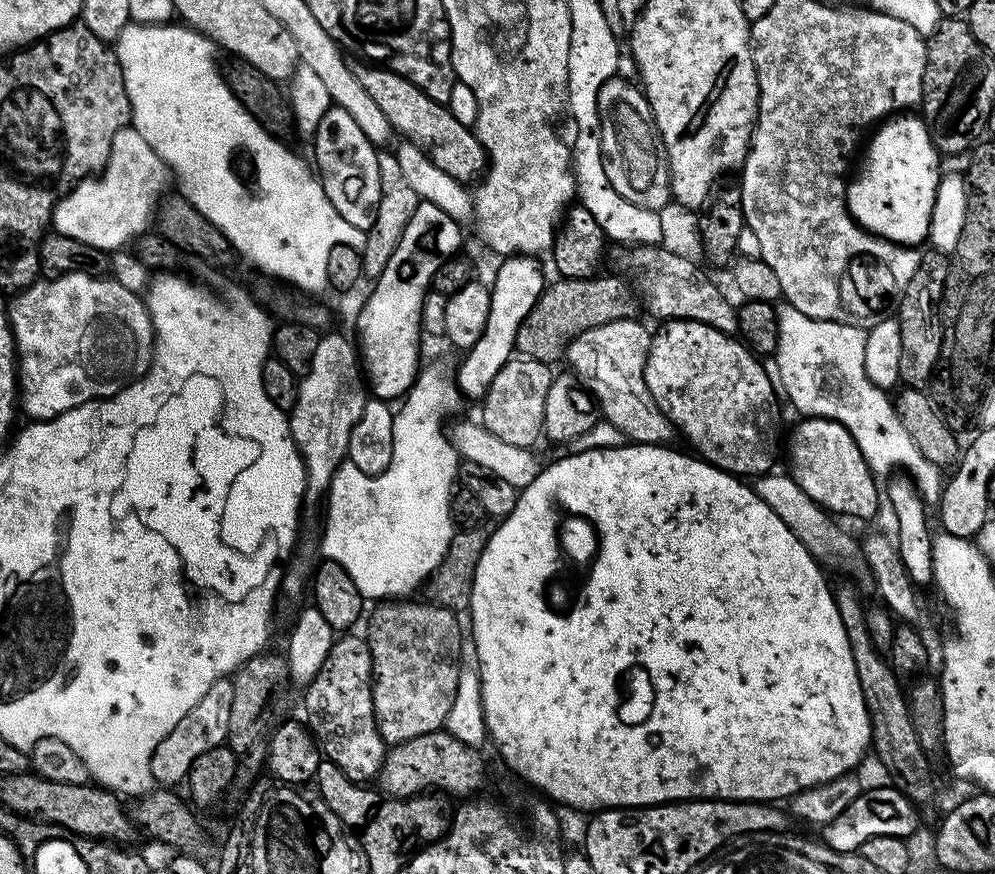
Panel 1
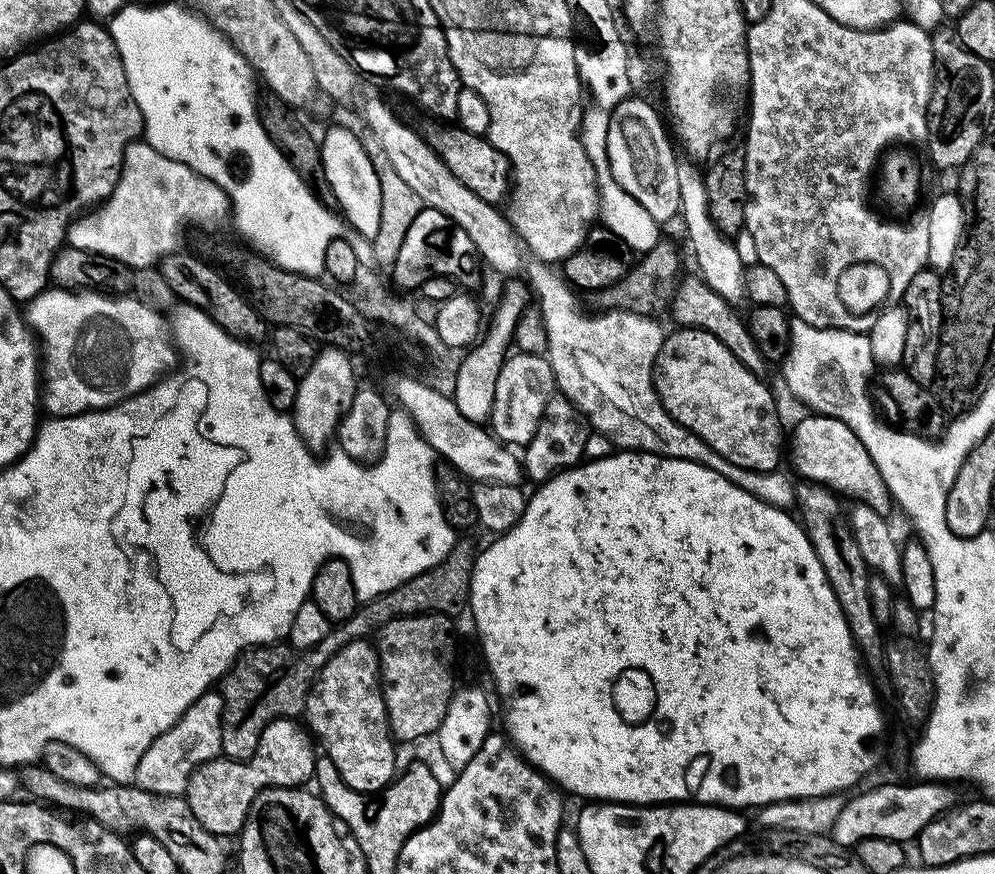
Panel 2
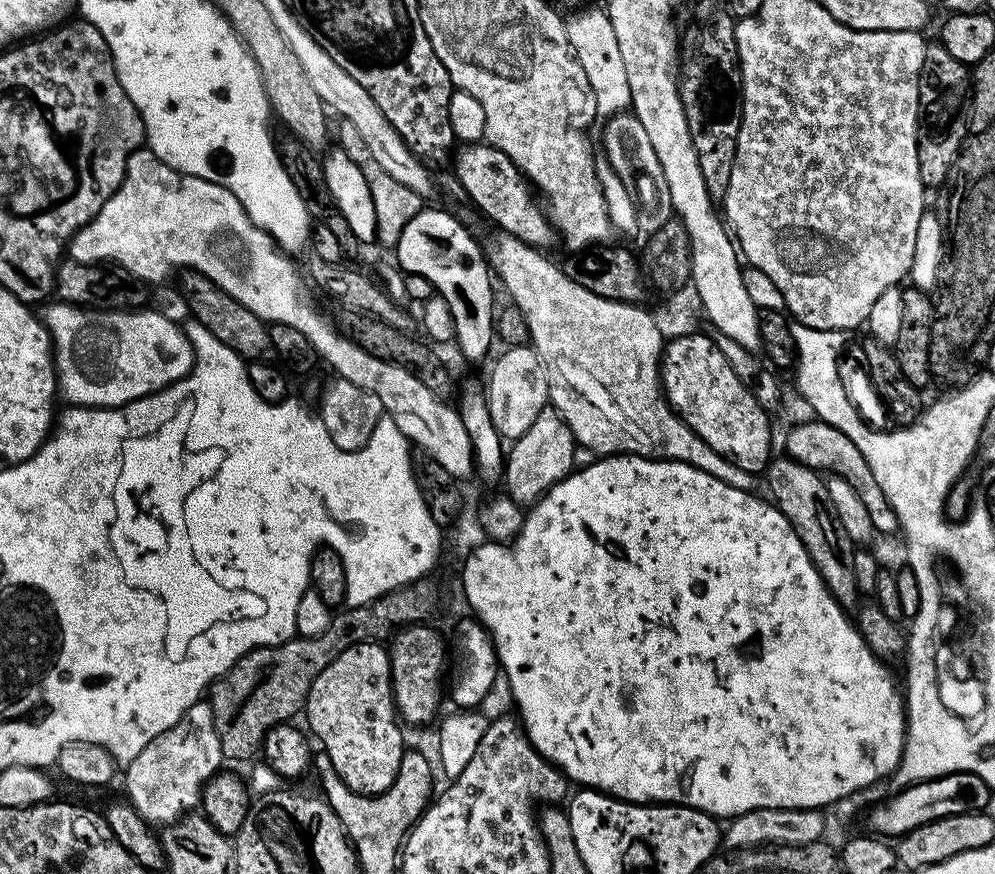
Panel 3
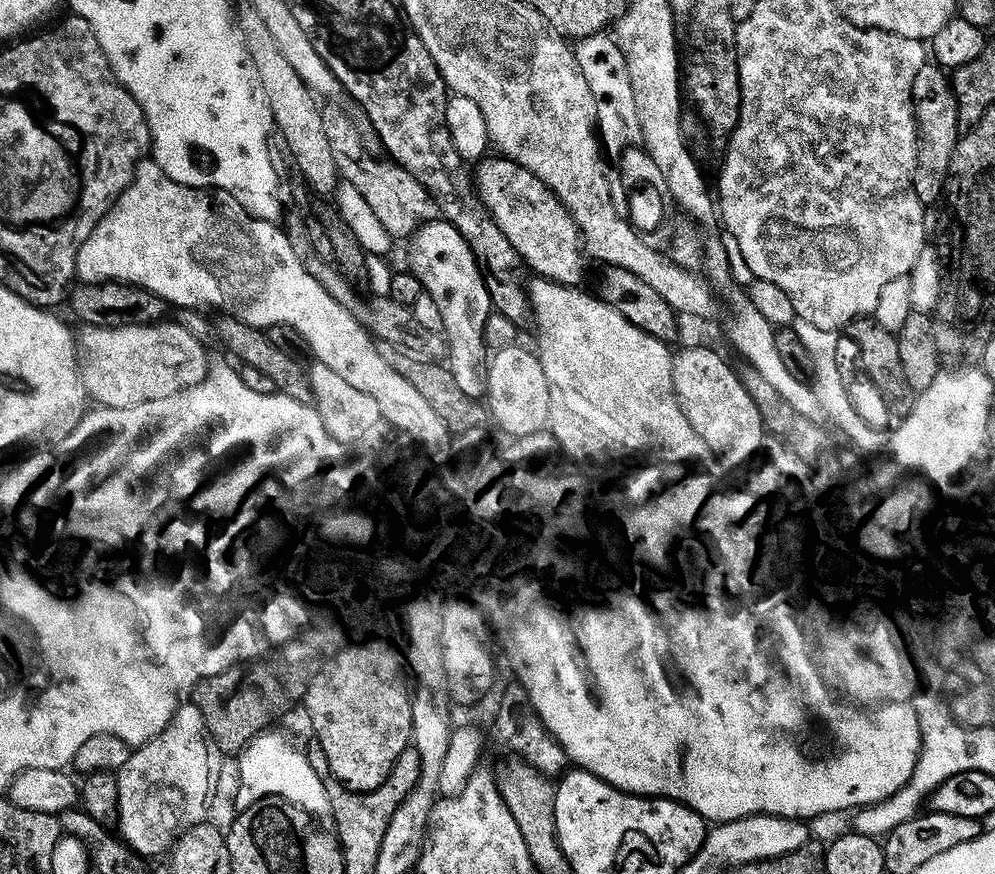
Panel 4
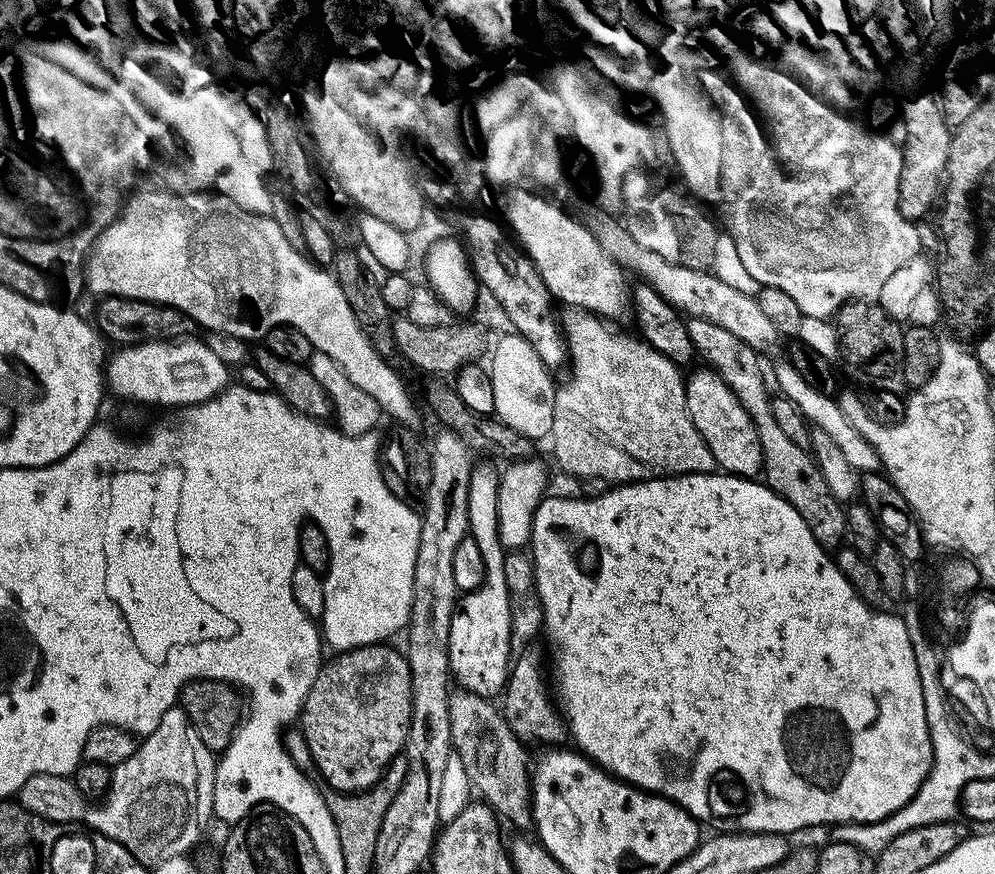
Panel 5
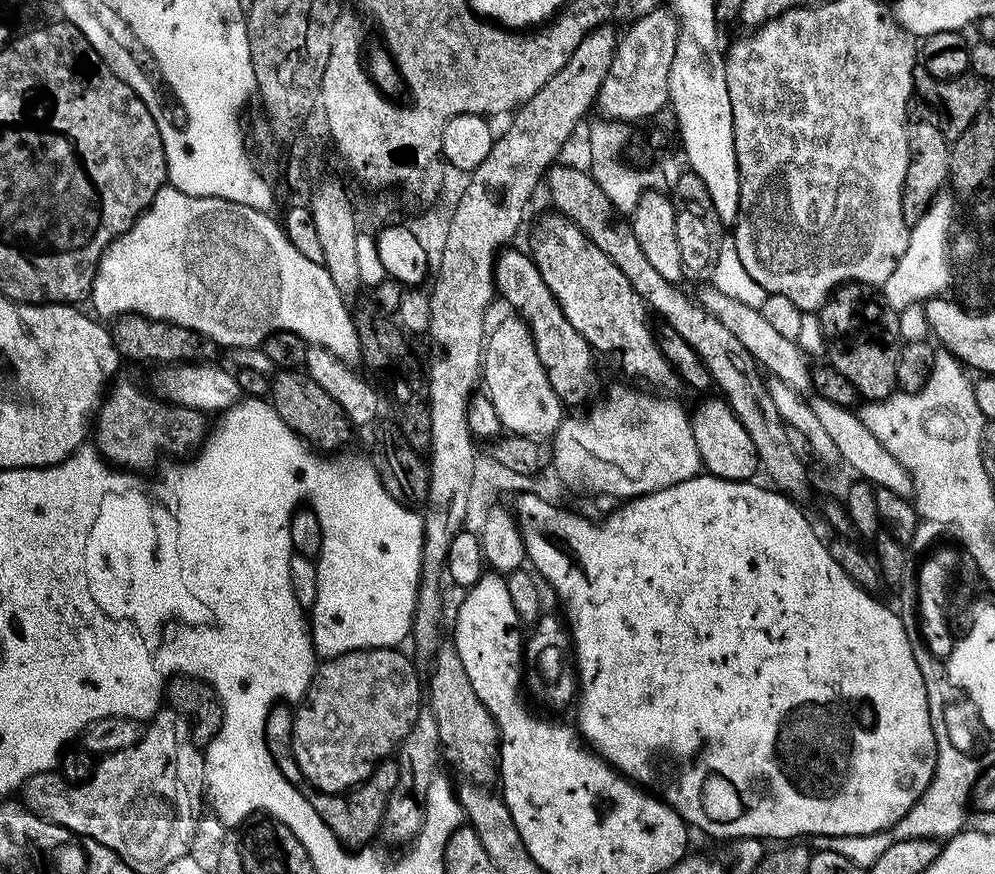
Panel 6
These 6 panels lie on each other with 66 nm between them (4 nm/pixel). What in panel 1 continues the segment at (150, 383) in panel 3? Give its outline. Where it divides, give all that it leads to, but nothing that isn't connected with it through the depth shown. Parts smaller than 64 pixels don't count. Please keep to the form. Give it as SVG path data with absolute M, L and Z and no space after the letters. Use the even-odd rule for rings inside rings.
M65 272L63 276L52 276L51 278L37 278L33 280L29 288L23 289L11 297L12 304L7 305L8 323L12 326L12 339L16 342L18 353L18 404L28 415L29 421L52 420L58 414L70 410L74 406L82 406L91 400L99 400L105 396L115 396L123 390L127 384L133 384L141 376L148 373L148 367L152 364L152 346L154 333L152 330L152 319L148 317L148 309L145 301L139 295L126 290L113 278L105 278L103 275L92 276L88 272Z

